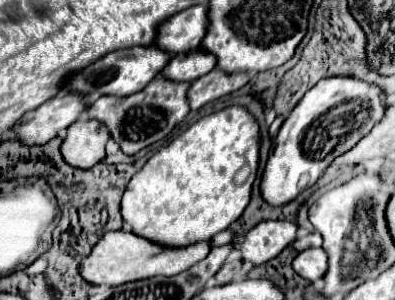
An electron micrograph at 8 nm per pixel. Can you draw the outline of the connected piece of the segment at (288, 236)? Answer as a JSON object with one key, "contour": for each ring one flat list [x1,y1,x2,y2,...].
{"contour":[[261,221,245,233,245,241,239,245,243,261,253,265,267,263,277,257,287,245,297,239,299,227,291,221]]}

